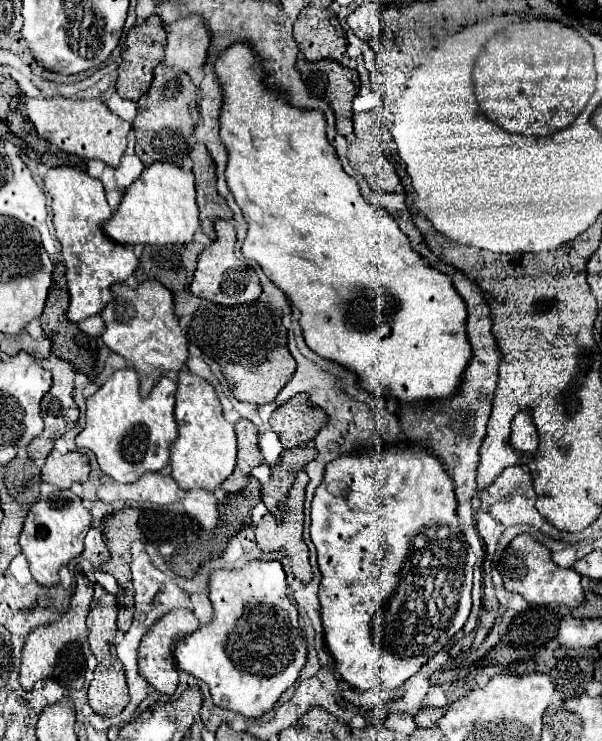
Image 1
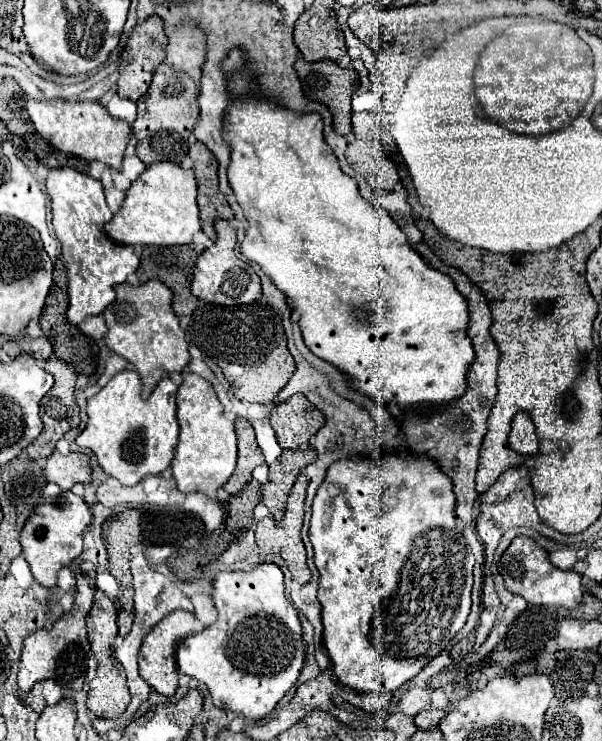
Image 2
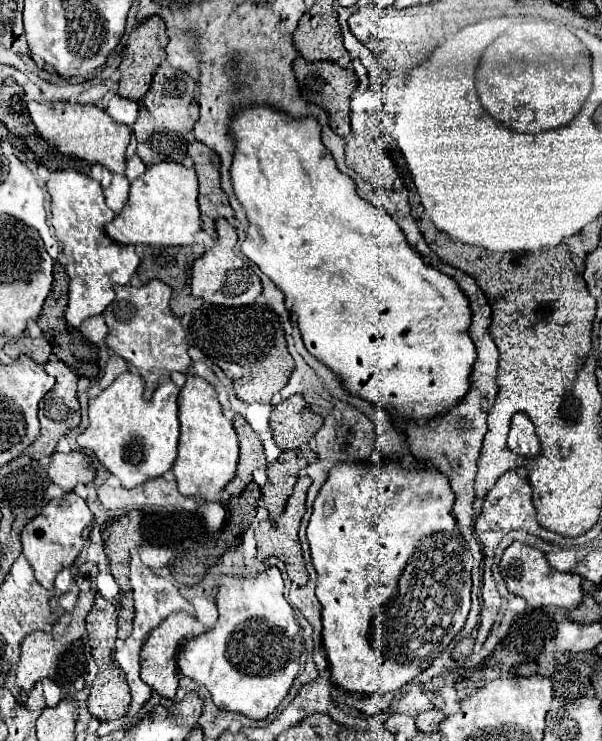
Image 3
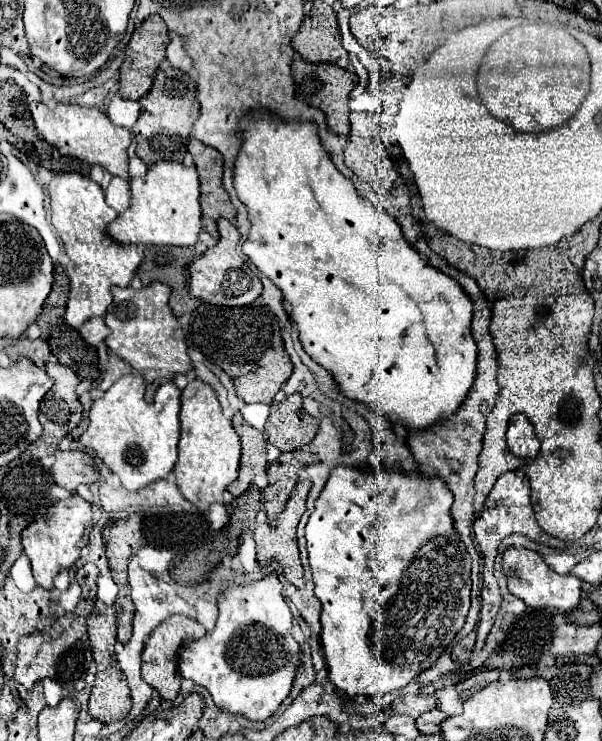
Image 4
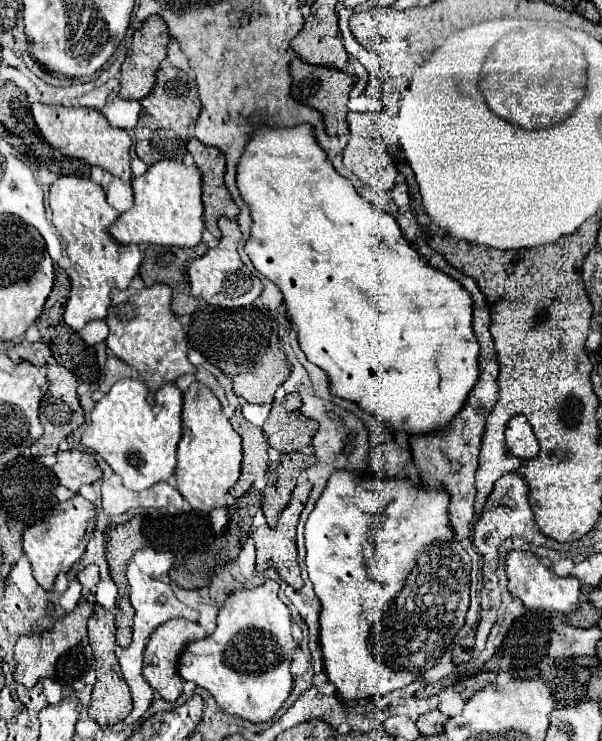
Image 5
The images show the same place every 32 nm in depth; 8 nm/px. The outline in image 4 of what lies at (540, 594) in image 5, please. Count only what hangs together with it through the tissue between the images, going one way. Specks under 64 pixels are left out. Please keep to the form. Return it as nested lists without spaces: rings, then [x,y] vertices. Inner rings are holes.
[[[508,548],[504,552],[504,558],[502,558],[502,568],[504,568],[504,574],[508,578],[510,594],[524,600],[524,604],[534,608],[534,610],[556,608],[562,612],[572,612],[580,604],[580,594],[582,594],[580,584],[582,582],[578,578],[574,578],[572,574],[560,576],[554,570],[550,570],[538,552],[524,550],[524,548]]]

